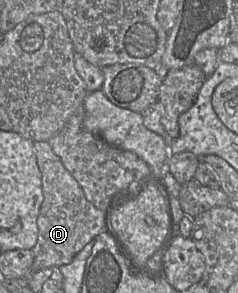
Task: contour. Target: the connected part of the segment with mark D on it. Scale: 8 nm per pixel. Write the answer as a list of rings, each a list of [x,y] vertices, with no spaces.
[[[34,142],[34,150],[41,172],[43,201],[37,218],[38,239],[32,249],[31,276],[45,268],[69,264],[88,242],[94,241],[104,231],[106,217],[103,211],[86,199],[82,188],[53,152],[49,142]]]

